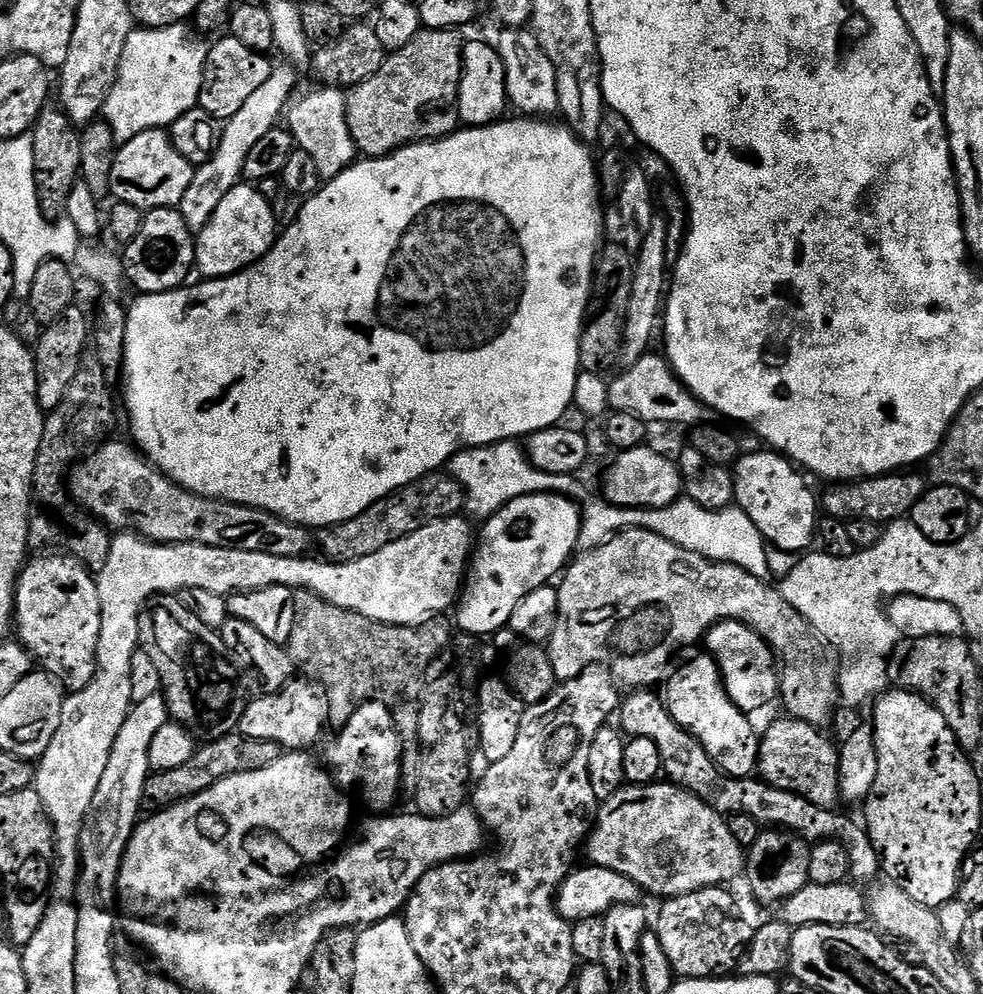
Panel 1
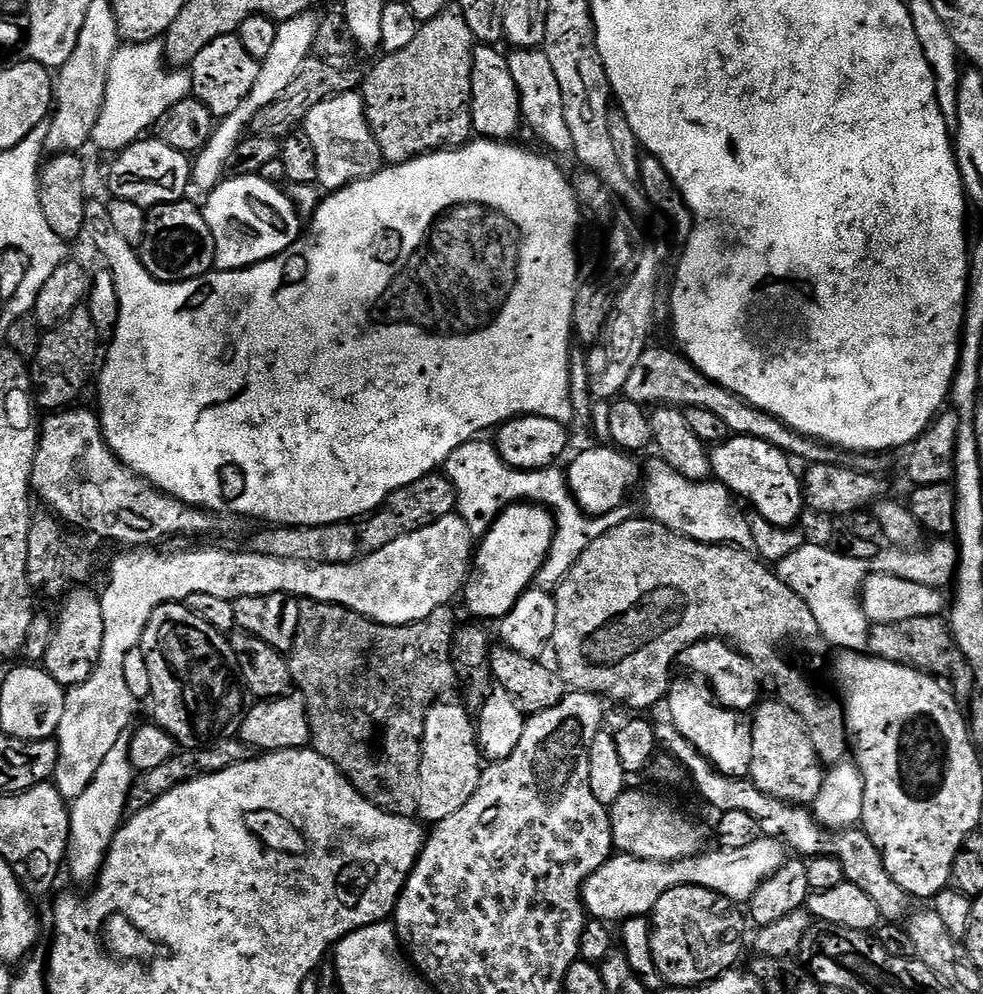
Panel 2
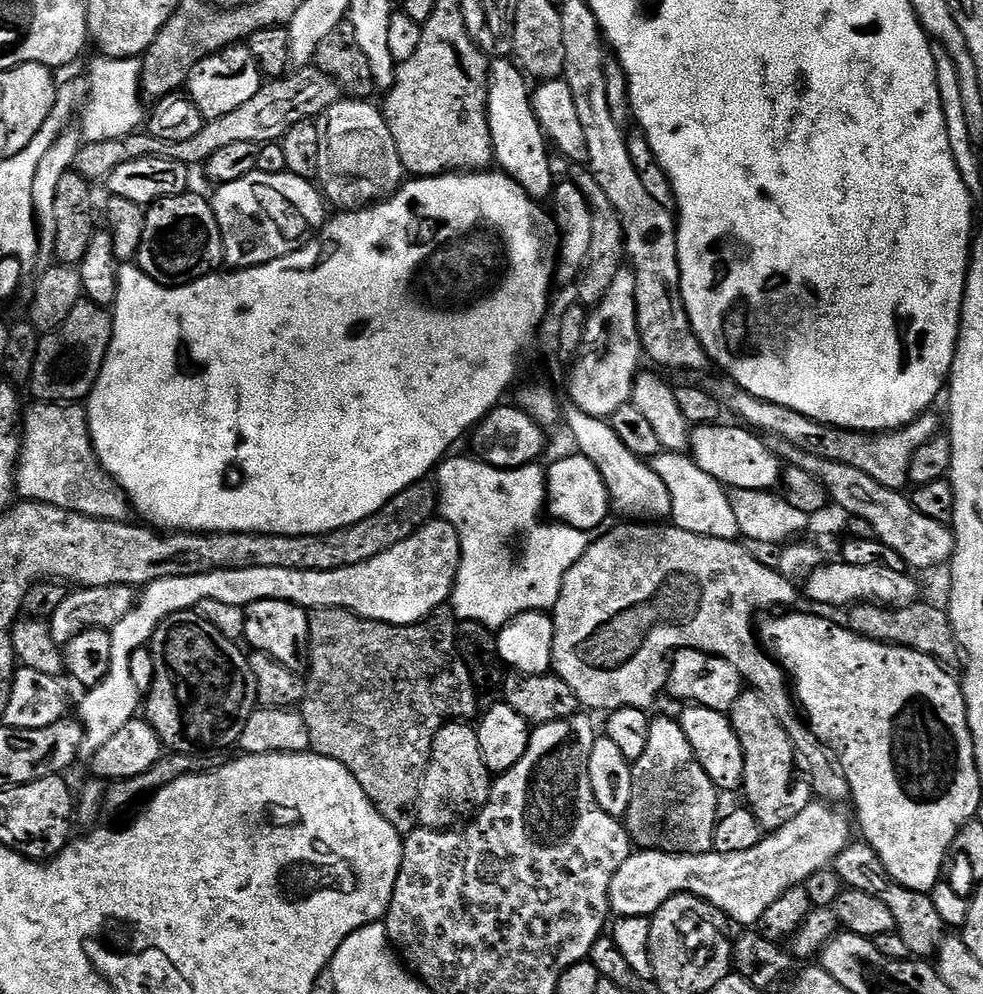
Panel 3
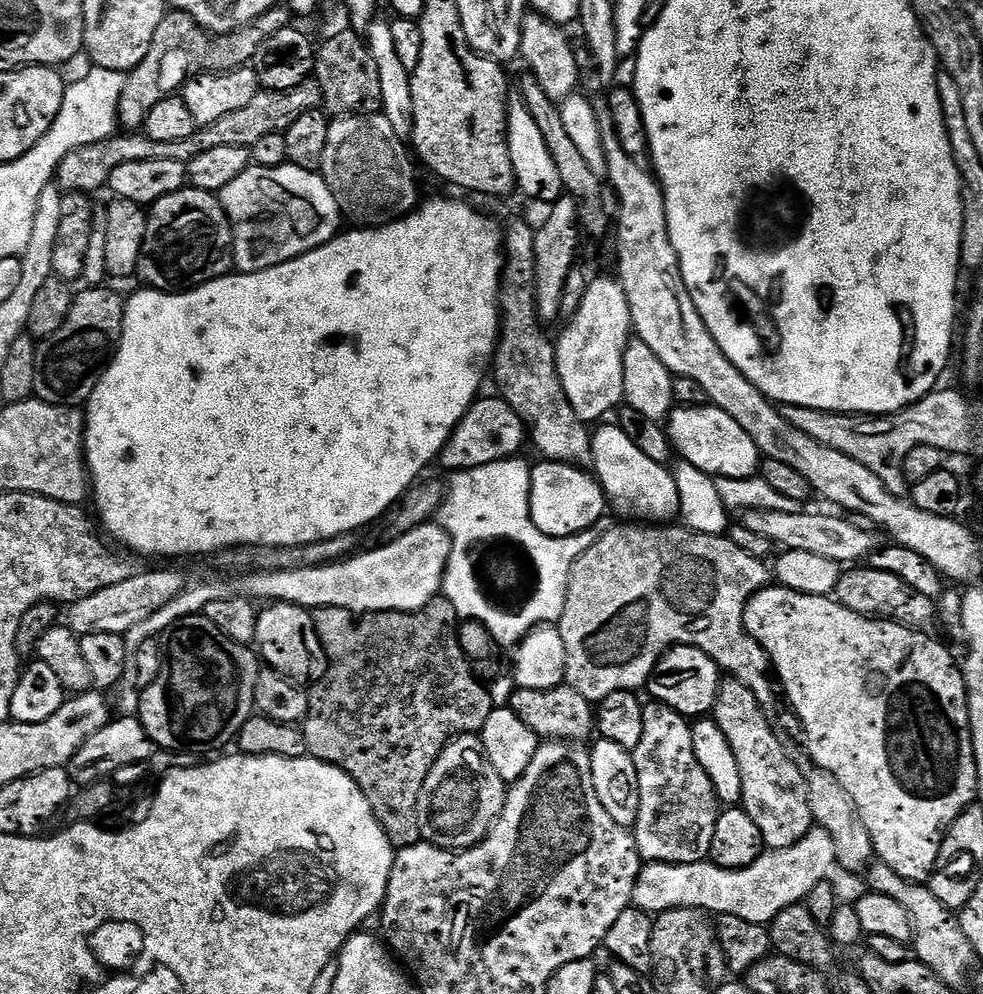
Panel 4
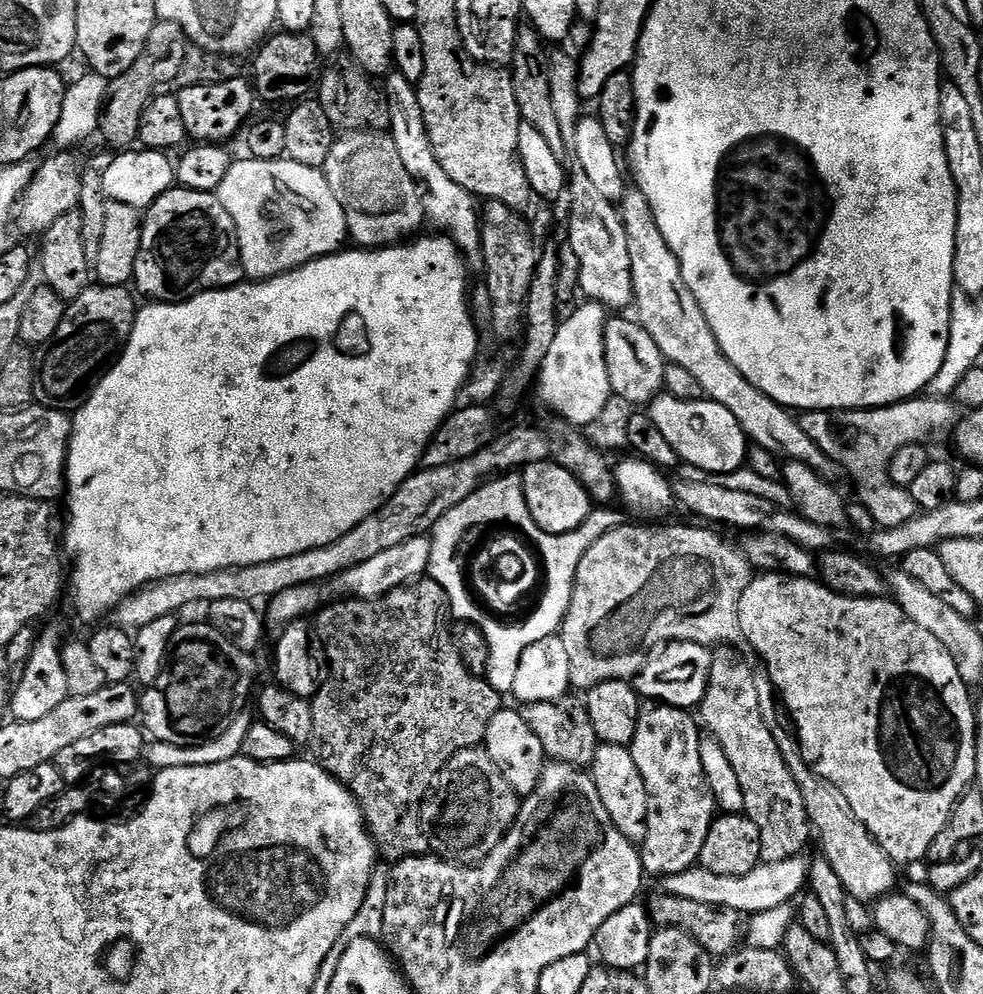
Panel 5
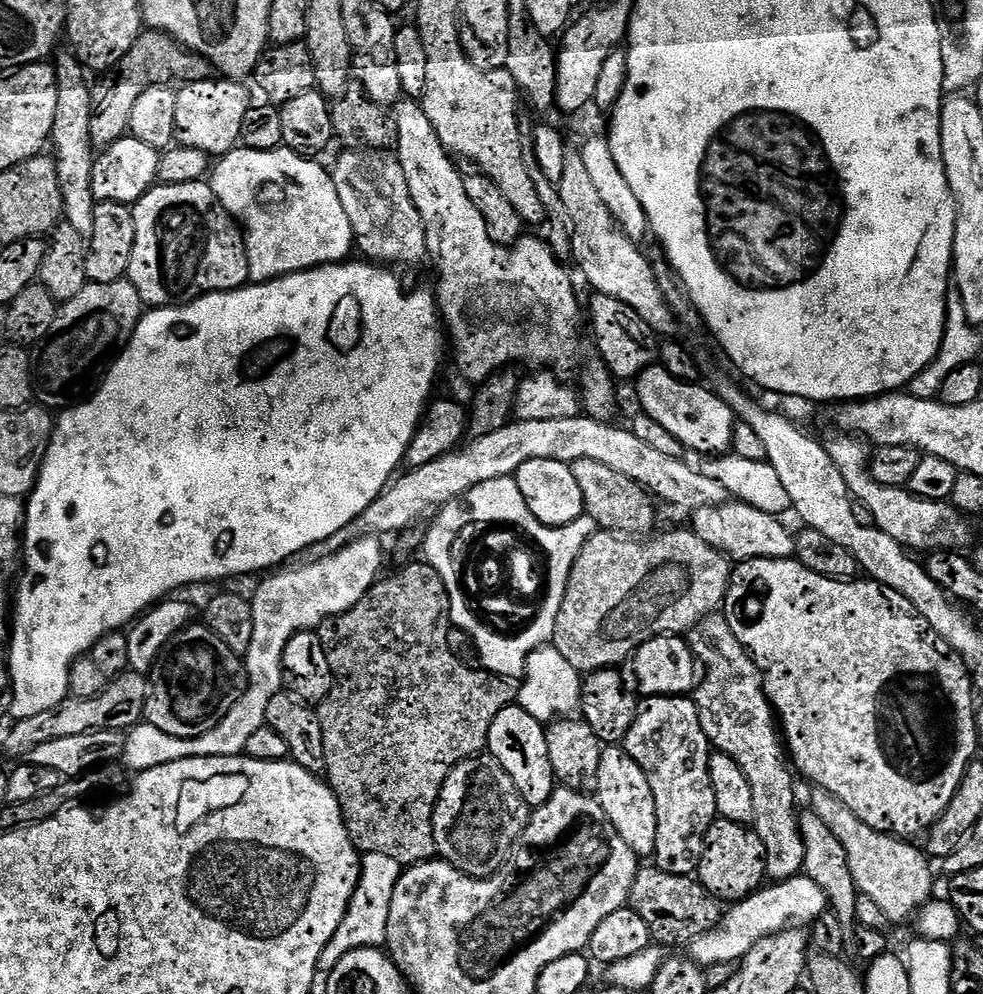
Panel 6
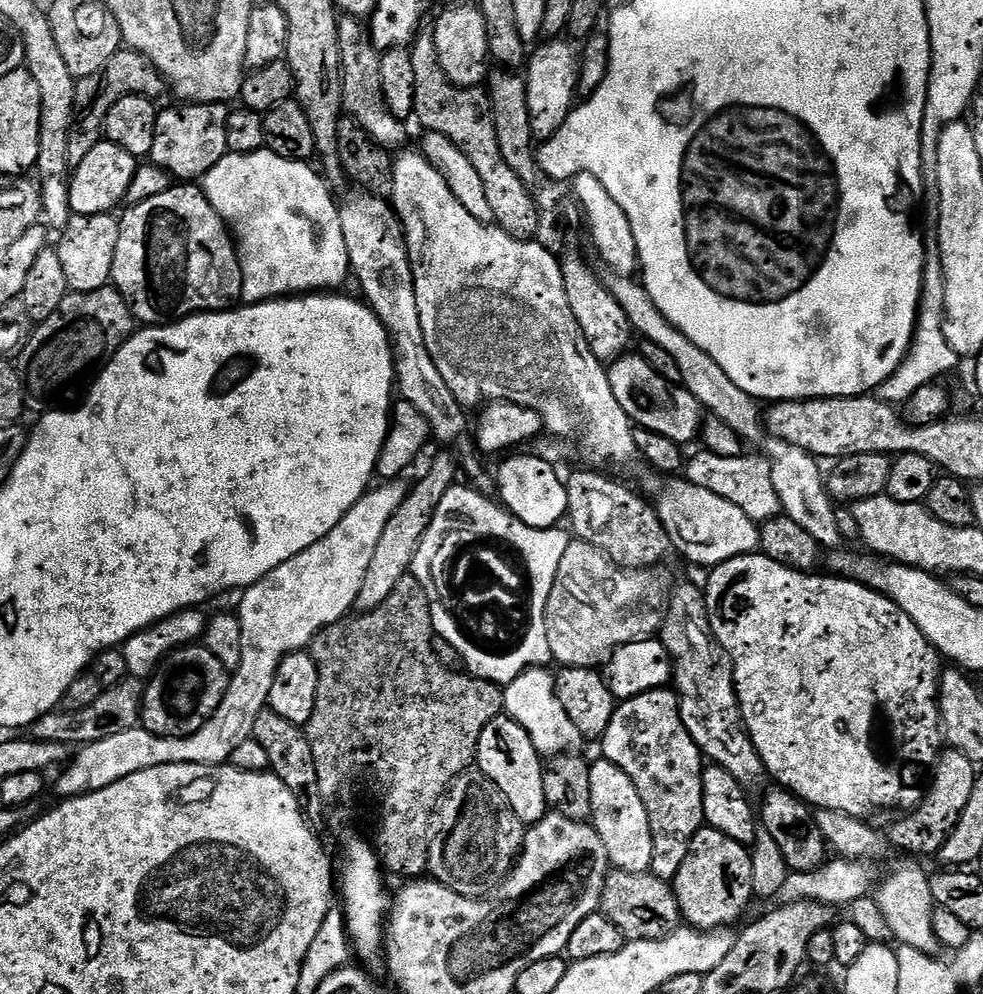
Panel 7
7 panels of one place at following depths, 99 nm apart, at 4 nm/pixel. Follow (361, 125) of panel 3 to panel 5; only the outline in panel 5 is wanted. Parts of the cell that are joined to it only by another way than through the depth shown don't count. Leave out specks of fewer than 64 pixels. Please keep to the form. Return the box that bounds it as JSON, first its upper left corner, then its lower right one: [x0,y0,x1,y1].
[322,131,426,249]

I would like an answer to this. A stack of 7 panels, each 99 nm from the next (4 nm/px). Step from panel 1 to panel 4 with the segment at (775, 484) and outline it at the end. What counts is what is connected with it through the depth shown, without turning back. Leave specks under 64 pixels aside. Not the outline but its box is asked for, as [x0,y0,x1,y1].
[666,406,762,480]

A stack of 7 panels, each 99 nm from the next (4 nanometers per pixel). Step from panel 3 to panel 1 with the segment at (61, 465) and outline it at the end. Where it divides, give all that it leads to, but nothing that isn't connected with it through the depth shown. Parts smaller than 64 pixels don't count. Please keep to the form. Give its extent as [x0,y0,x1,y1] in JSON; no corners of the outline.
[66,439,313,558]

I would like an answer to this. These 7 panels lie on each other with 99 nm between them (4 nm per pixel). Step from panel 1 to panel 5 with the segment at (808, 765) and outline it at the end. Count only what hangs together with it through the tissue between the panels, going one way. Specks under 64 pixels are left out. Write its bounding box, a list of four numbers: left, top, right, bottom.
[698,646,814,854]

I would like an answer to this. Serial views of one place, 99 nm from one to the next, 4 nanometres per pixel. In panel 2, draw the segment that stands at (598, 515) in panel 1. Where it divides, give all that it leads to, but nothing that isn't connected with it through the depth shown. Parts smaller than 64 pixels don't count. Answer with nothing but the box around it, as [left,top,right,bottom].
[442,438,755,590]

